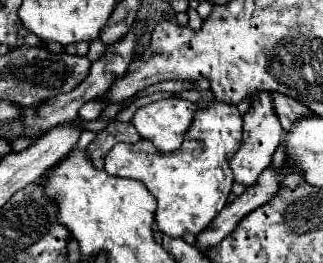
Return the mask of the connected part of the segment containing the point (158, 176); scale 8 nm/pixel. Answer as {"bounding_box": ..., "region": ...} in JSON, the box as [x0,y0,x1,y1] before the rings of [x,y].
{"bounding_box":[105,102,241,238],"region":[[[213,102],[209,108],[197,110],[197,116],[189,128],[189,134],[185,134],[185,140],[177,152],[173,152],[173,154],[157,152],[157,148],[153,148],[153,142],[149,142],[149,140],[139,140],[135,144],[121,142],[109,150],[109,156],[105,156],[105,172],[111,176],[133,178],[133,180],[139,180],[145,184],[145,188],[157,198],[155,222],[163,234],[173,236],[173,238],[183,238],[185,234],[197,236],[213,222],[213,218],[227,204],[231,186],[235,182],[235,178],[231,174],[229,158],[233,158],[239,144],[241,144],[241,114],[231,104]]]}

